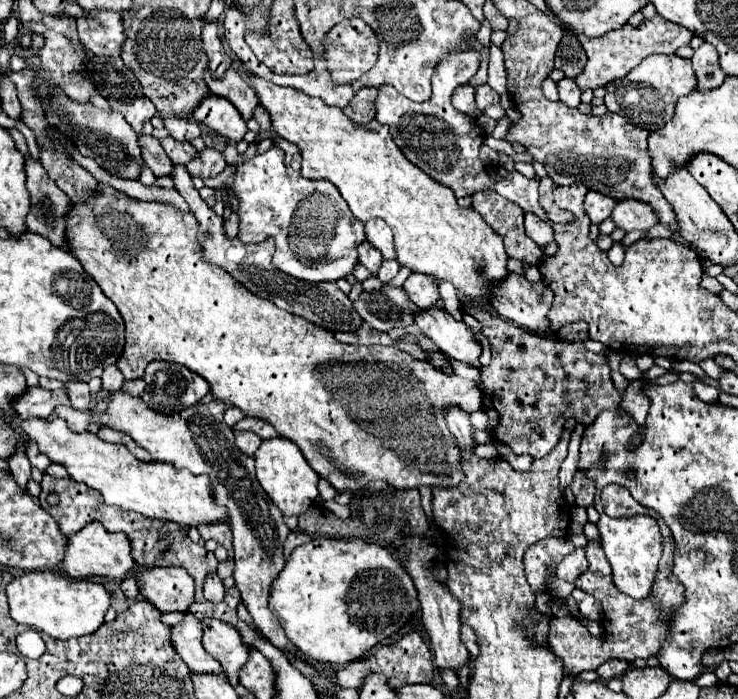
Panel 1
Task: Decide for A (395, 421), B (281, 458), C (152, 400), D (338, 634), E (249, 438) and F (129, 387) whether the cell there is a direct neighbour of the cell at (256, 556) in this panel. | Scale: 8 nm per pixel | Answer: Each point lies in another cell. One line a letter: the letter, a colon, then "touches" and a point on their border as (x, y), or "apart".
A: touches (221, 400)
B: touches (264, 489)
C: touches (149, 406)
D: touches (276, 616)
E: touches (238, 447)
F: touches (130, 394)

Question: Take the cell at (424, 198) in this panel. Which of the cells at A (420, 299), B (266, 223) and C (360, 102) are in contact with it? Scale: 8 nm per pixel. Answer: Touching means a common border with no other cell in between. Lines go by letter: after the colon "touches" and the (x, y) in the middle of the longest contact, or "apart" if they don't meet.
A: touches (426, 275)
B: touches (332, 184)
C: touches (354, 121)

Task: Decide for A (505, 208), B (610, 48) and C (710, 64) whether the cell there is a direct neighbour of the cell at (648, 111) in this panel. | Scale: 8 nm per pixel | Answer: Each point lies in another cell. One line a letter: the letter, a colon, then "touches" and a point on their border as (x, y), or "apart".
A: apart
B: touches (638, 64)
C: touches (693, 74)

